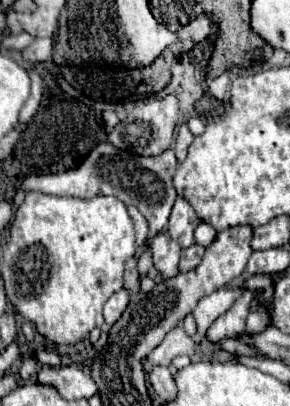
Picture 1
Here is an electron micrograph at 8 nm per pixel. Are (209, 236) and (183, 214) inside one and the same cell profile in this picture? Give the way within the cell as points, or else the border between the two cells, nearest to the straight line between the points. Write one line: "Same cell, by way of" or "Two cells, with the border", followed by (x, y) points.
Two cells, with the border (195, 243), (194, 231), (195, 228), (199, 225), (199, 222), (202, 221)

